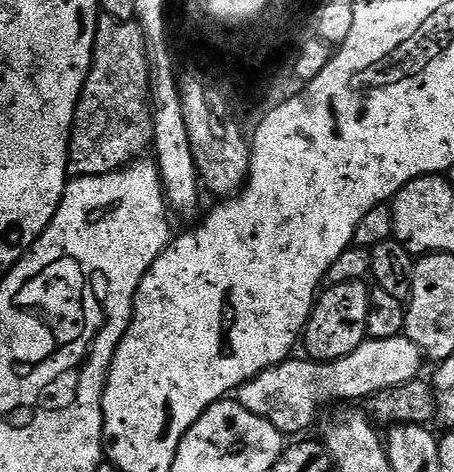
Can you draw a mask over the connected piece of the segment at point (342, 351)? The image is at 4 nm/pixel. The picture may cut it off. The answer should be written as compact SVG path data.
M364 281L348 282L329 286L313 303L313 310L309 313L309 322L303 331L303 350L314 362L338 362L343 356L355 352L367 341L367 308L369 307L370 287Z

